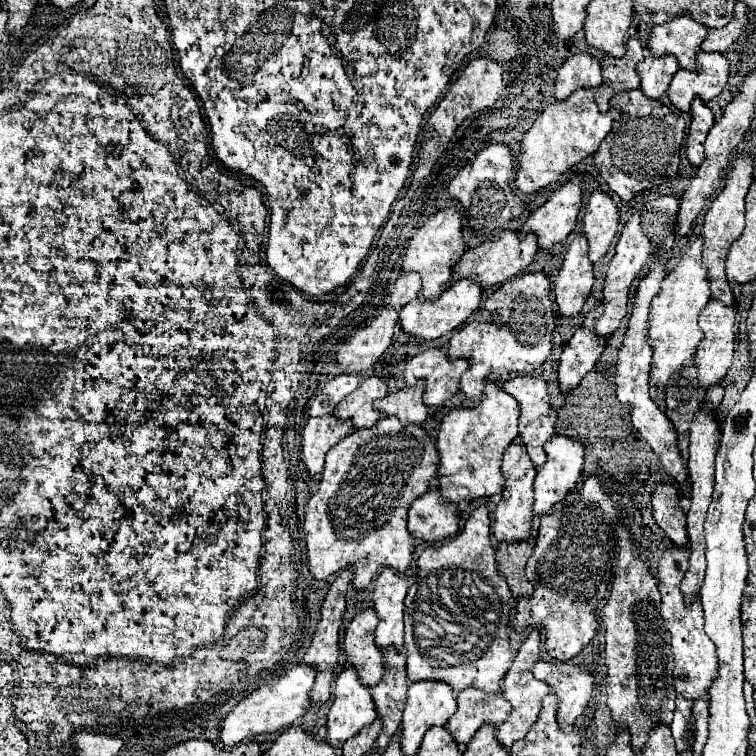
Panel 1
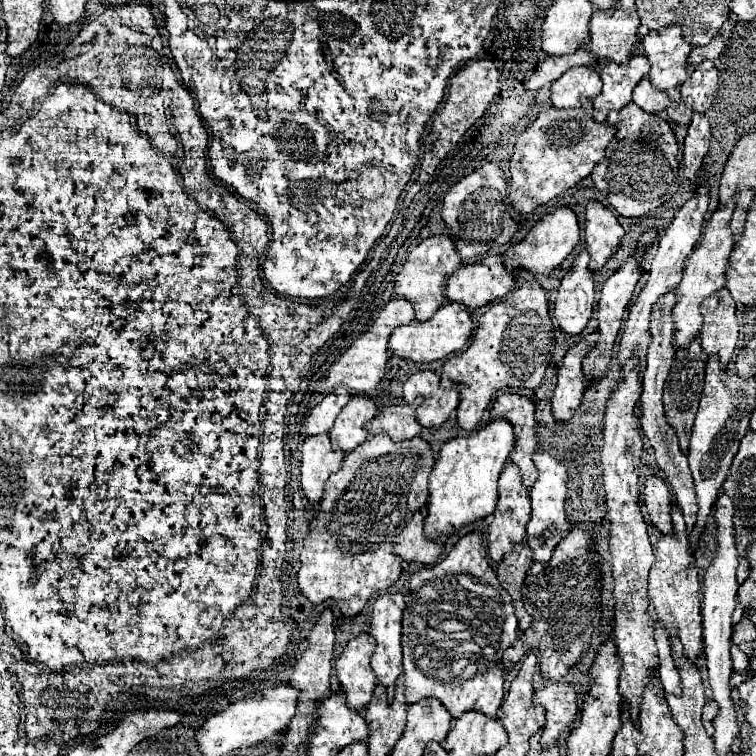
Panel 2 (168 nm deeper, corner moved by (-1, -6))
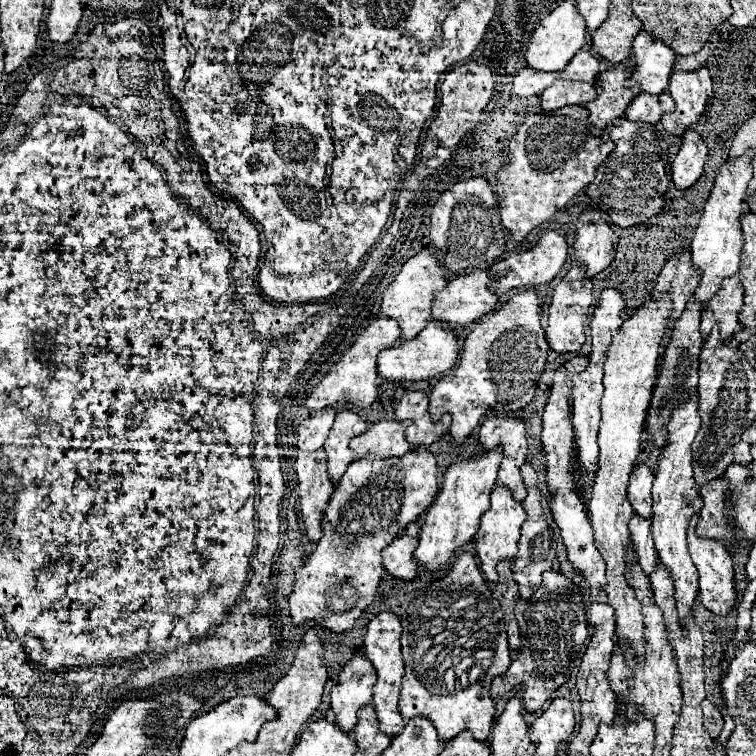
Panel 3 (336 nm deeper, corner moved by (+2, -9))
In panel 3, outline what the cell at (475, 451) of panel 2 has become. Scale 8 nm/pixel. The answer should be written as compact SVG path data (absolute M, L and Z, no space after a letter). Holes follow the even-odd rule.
M496 448L486 454L478 454L472 460L454 464L446 470L442 490L426 514L426 520L420 528L420 544L414 552L414 558L424 570L438 572L446 568L448 560L460 552L464 544L472 542L480 524L480 516L490 508L490 492L496 482L500 460L502 452Z

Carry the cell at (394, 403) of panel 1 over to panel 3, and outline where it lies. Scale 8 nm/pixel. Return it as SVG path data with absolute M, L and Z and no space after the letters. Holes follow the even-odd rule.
M382 420L370 426L368 432L356 436L350 442L350 450L354 452L354 458L360 460L368 454L374 454L378 458L394 458L404 456L410 450L410 444L404 438L404 430L408 424L400 424L394 420Z

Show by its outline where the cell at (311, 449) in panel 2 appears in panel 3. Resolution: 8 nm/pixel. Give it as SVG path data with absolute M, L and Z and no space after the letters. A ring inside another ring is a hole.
M323 448L315 452L298 452L298 502L304 520L304 532L310 542L322 538L322 516L332 498L334 484L328 480L327 456Z

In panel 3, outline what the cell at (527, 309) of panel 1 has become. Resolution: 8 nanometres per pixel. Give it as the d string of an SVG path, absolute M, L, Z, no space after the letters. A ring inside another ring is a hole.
M532 290L518 292L500 310L484 316L466 336L458 366L452 368L452 372L446 372L430 392L428 410L432 420L438 422L442 414L450 414L450 434L456 442L464 442L487 409L522 410L536 392L546 354L548 342L544 340L544 330L540 326L538 296Z

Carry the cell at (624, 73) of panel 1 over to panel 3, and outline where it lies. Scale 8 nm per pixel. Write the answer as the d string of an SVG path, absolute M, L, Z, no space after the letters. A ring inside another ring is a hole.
M632 68L628 70L606 70L596 78L596 100L588 102L588 112L590 112L590 124L596 128L606 128L608 124L614 124L620 116L624 116L624 110L628 104L638 96L642 90L626 88L624 82L632 74Z

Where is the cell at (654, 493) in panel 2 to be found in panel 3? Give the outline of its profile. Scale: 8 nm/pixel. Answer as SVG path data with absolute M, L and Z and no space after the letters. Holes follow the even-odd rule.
M636 464L632 468L632 478L628 482L628 502L644 518L652 516L652 496L650 496L652 480L654 472L646 464Z

